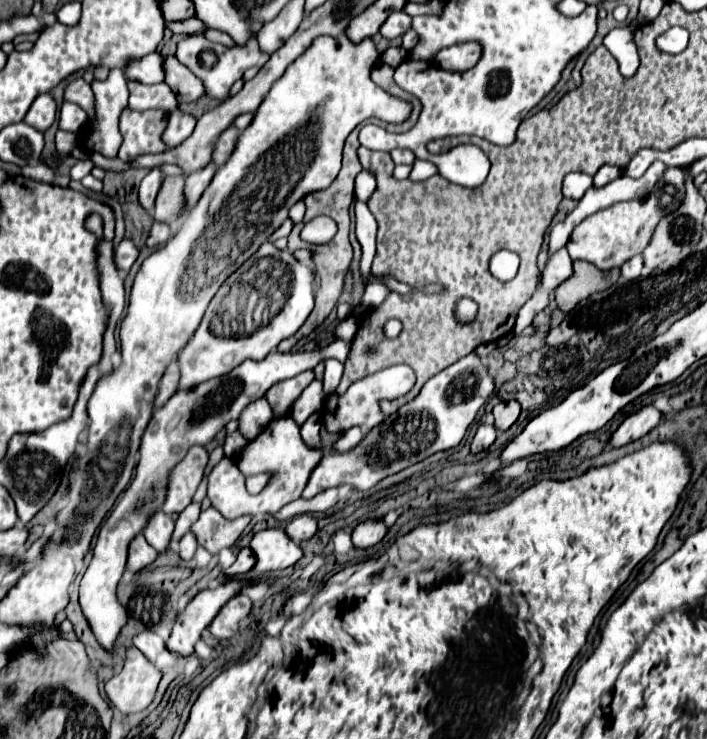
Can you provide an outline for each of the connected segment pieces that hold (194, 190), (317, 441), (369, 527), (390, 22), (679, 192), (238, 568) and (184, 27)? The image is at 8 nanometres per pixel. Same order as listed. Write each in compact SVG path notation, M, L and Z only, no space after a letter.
M208 163L204 169L194 171L192 175L186 177L186 197L188 197L188 207L194 205L194 203L190 203L190 201L198 201L198 199L200 199L200 195L204 193L204 189L208 187L208 183L212 181L214 173L216 173L214 163Z
M312 413L312 415L304 421L304 425L300 427L302 439L308 443L308 446L323 449L320 429L322 429L322 417L320 417L320 413Z
M364 521L360 523L354 533L352 533L352 543L356 549L368 549L374 547L376 543L382 541L382 537L386 535L386 525L380 521Z
M396 11L396 13L392 13L392 15L386 19L386 23L380 27L380 35L386 37L386 39L394 39L394 37L404 35L410 27L412 27L412 17L406 15L404 11Z
M668 169L664 173L664 177L668 177L668 191L666 189L656 189L650 195L646 195L646 199L642 201L622 201L616 203L608 209L602 209L590 217L586 217L574 231L572 237L566 245L570 257L576 261L588 261L592 265L596 265L602 271L614 269L614 267L622 267L630 257L640 255L648 243L652 241L654 229L660 223L662 217L670 215L672 211L676 211L680 207L680 203L686 197L686 169Z
M244 547L244 549L238 553L236 563L226 571L226 575L228 575L228 577L244 575L244 573L248 573L248 571L254 567L254 563L256 563L256 557L254 557L252 549L250 549L250 547Z
M192 17L192 19L180 21L180 23L168 23L168 29L172 29L172 33L176 33L176 35L192 35L192 33L204 31L206 25L200 19Z

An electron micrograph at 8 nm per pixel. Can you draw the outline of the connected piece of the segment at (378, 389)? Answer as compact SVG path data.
M394 365L384 369L384 371L378 371L378 375L370 375L366 379L360 379L358 383L352 383L348 387L348 391L342 393L342 395L336 395L336 393L328 395L326 397L326 409L324 409L326 431L340 435L354 425L366 425L368 429L372 429L376 425L382 425L386 417L382 415L380 401L398 399L398 397L407 394L415 383L416 375L414 375L411 367L408 367L408 365Z

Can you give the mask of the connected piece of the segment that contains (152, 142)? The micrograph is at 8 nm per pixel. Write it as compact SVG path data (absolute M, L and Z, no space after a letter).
M126 107L120 115L120 133L124 137L118 159L132 163L146 153L164 153L168 147L162 141L168 127L168 115L162 109L134 111Z

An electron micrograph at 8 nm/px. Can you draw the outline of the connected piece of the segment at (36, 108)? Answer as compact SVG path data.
M44 93L36 97L36 101L32 103L30 111L24 117L24 123L44 133L54 123L54 119L56 119L56 103L50 93Z

